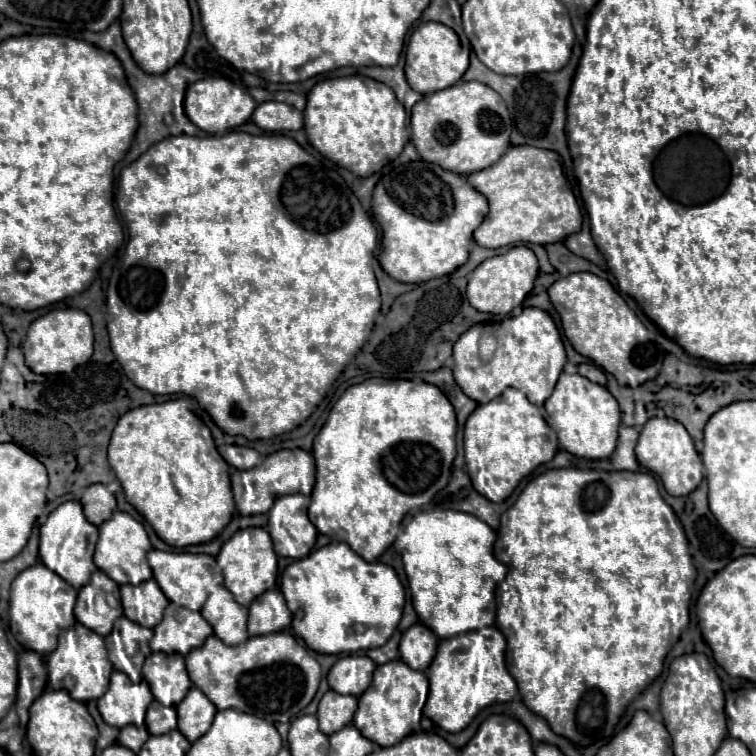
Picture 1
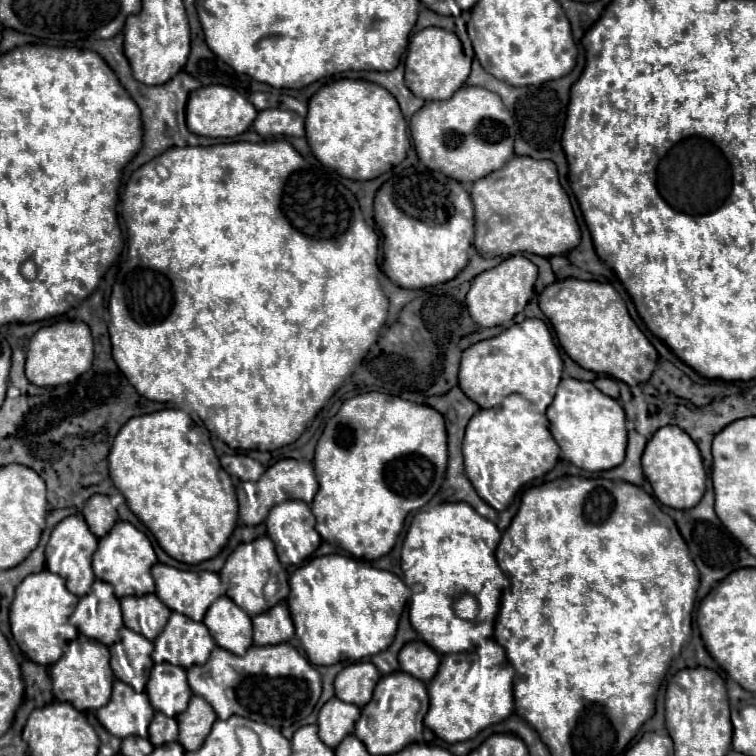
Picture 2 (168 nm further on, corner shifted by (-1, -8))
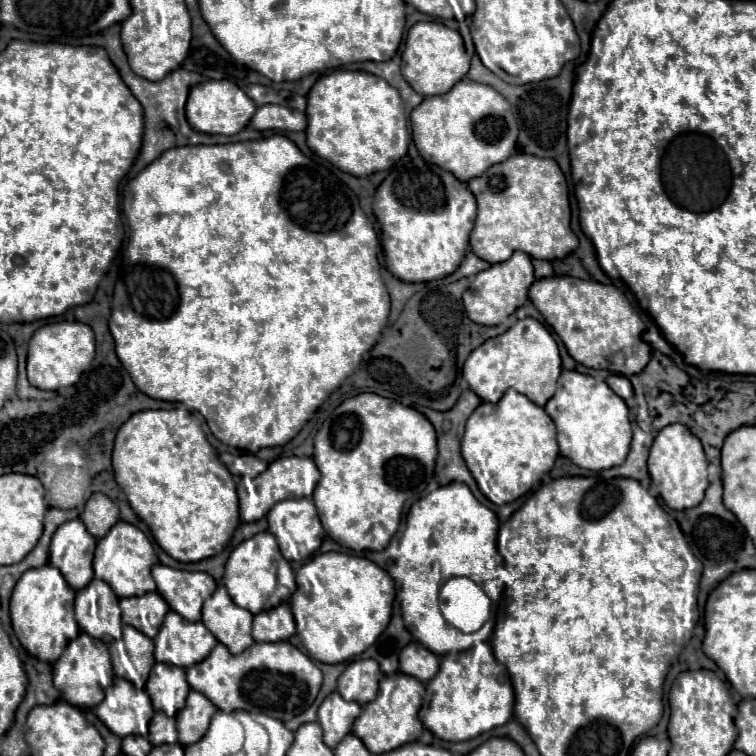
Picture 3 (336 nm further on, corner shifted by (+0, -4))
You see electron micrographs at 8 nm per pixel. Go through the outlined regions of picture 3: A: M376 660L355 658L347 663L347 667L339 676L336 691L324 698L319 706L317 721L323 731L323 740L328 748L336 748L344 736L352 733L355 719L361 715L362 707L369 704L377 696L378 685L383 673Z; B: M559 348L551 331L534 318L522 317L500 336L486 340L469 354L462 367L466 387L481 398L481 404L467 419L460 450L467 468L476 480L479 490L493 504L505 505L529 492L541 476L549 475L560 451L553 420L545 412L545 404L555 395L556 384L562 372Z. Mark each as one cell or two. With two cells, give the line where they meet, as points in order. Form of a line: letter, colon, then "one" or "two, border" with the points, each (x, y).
A: two, border (335, 691), (338, 691), (345, 699), (356, 701), (362, 706)
B: two, border (481, 401), (494, 403), (508, 388), (512, 388), (543, 407)

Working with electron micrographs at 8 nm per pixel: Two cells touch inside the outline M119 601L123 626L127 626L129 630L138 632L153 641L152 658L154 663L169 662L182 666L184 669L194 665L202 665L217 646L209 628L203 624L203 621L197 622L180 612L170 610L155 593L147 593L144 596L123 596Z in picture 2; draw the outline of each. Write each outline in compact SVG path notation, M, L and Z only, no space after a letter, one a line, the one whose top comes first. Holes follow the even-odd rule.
M147 593L144 596L123 596L119 601L123 626L151 641L155 641L159 636L159 632L162 632L172 614L172 610L167 608L155 593Z
M172 611L170 619L167 620L162 632L159 632L159 636L156 637L153 643L152 658L154 663L169 662L182 666L184 669L204 664L217 646L214 637L209 632L209 628L203 624L203 621L191 620L190 617L174 611Z

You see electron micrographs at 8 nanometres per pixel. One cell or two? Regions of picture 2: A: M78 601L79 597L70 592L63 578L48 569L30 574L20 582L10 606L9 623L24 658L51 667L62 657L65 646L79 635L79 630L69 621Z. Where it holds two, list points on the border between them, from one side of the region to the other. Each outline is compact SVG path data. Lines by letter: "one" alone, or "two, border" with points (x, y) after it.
A: one

